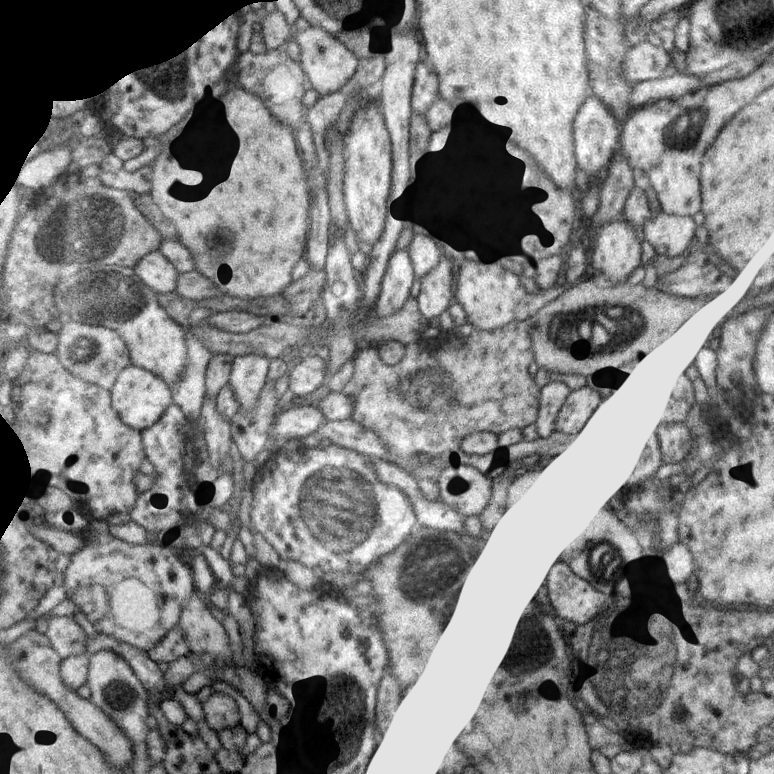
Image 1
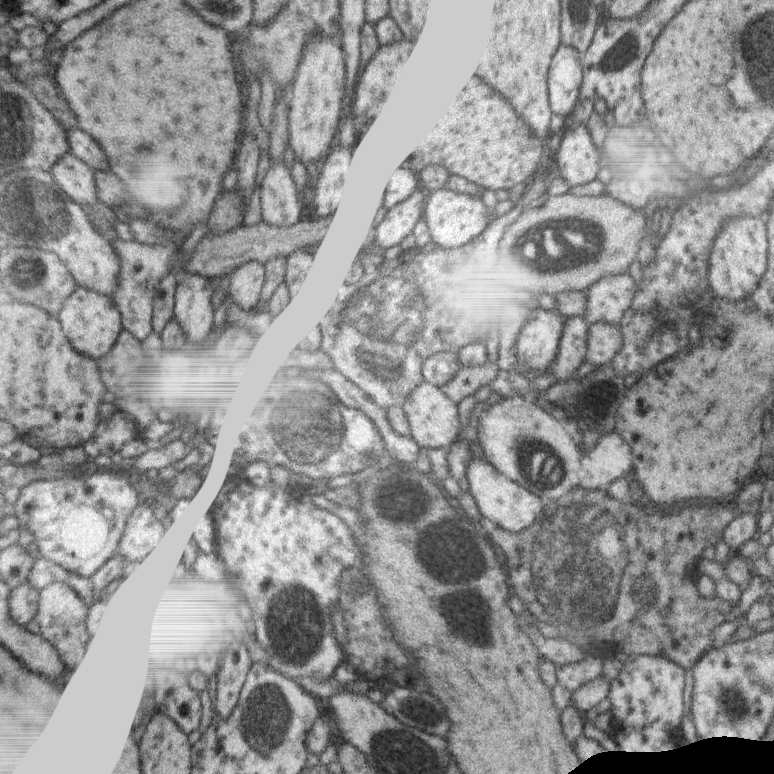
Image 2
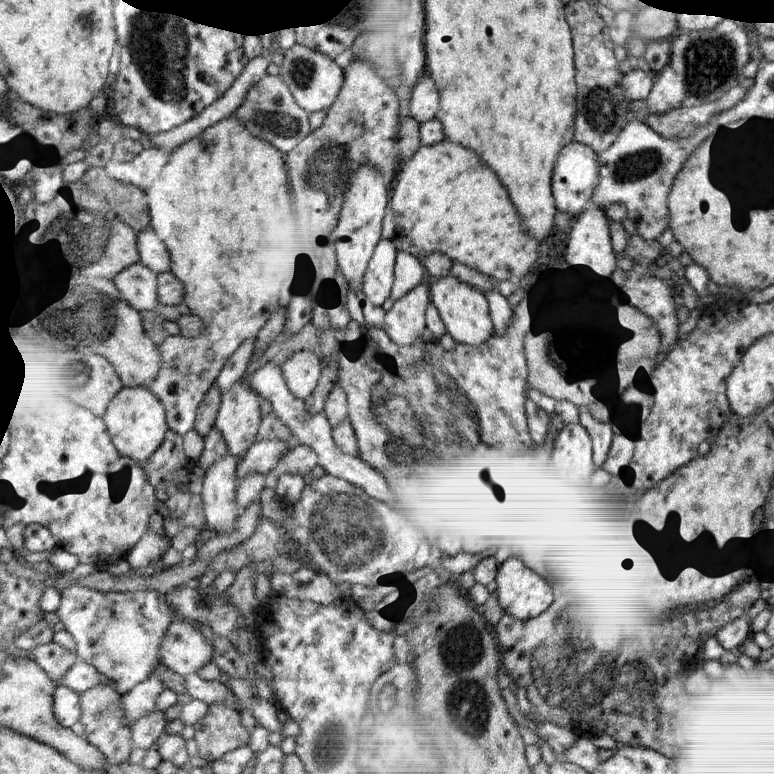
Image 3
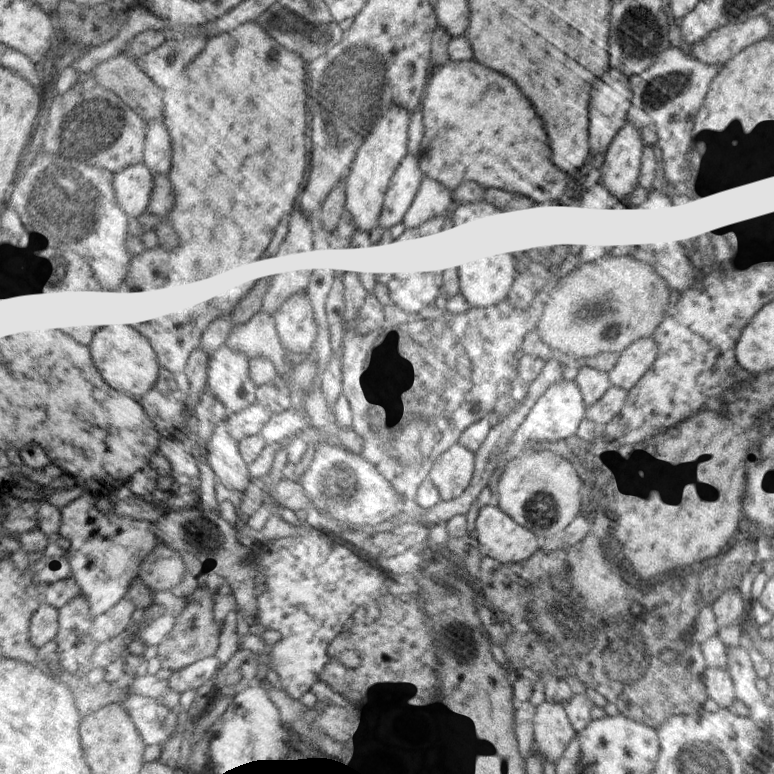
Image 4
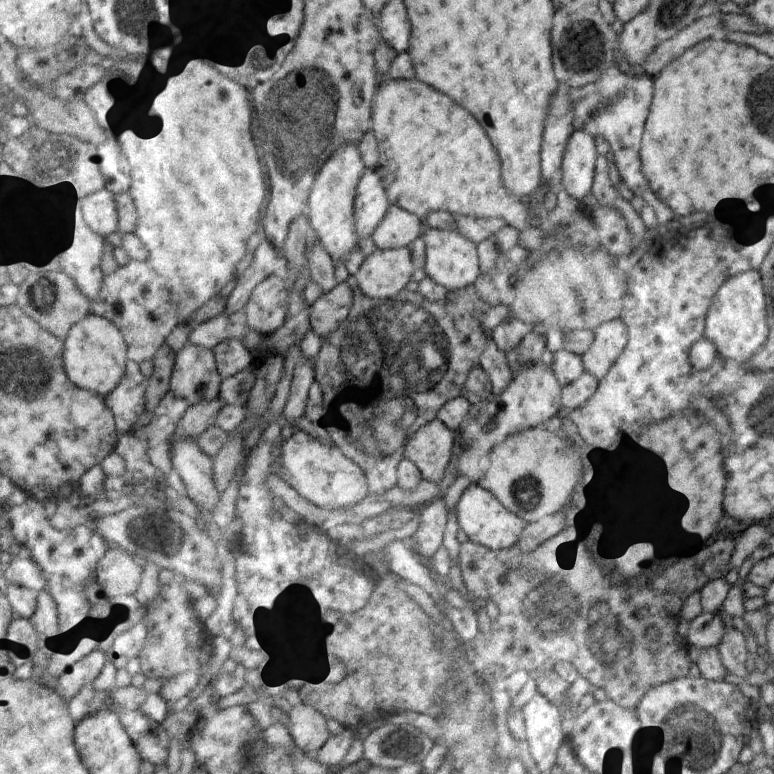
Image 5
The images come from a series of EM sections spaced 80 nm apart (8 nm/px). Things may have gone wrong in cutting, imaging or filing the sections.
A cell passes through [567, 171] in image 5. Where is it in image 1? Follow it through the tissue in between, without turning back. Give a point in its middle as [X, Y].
[617, 255]

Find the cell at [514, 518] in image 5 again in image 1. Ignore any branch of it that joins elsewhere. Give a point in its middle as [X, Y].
[573, 599]

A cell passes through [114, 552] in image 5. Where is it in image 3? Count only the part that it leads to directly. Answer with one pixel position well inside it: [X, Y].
[185, 650]

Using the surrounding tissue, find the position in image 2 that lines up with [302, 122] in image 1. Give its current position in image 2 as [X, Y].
[241, 19]

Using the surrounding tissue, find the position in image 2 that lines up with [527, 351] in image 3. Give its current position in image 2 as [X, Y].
[508, 247]

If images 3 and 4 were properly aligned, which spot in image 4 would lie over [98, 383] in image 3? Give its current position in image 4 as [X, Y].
[72, 283]

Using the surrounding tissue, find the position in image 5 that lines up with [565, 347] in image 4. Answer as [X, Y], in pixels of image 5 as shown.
[534, 327]

